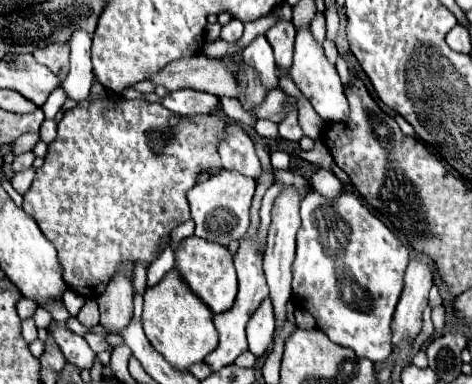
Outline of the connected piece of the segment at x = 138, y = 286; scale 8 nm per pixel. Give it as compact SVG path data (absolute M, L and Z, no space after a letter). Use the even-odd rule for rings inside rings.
M137 263L133 281L135 281L135 293L141 293L145 289L145 283L147 283L147 265L145 263Z

